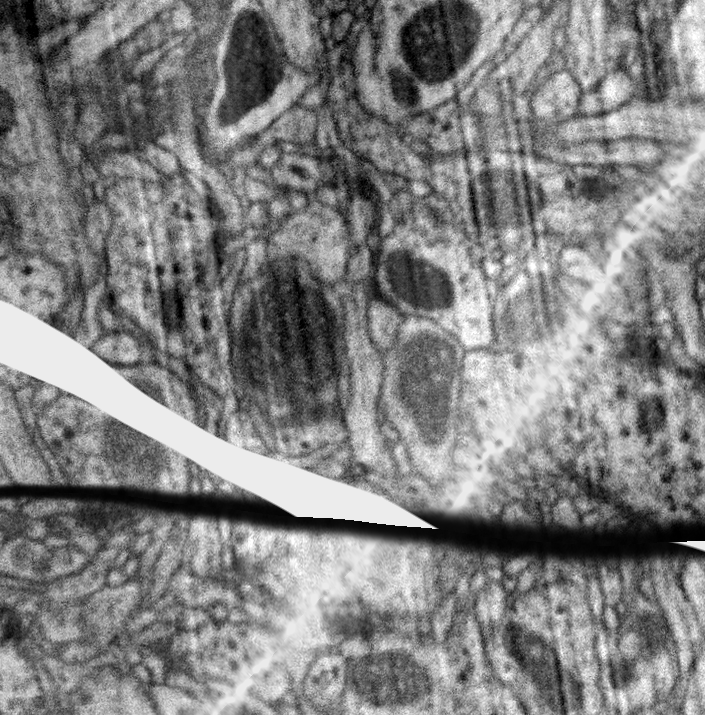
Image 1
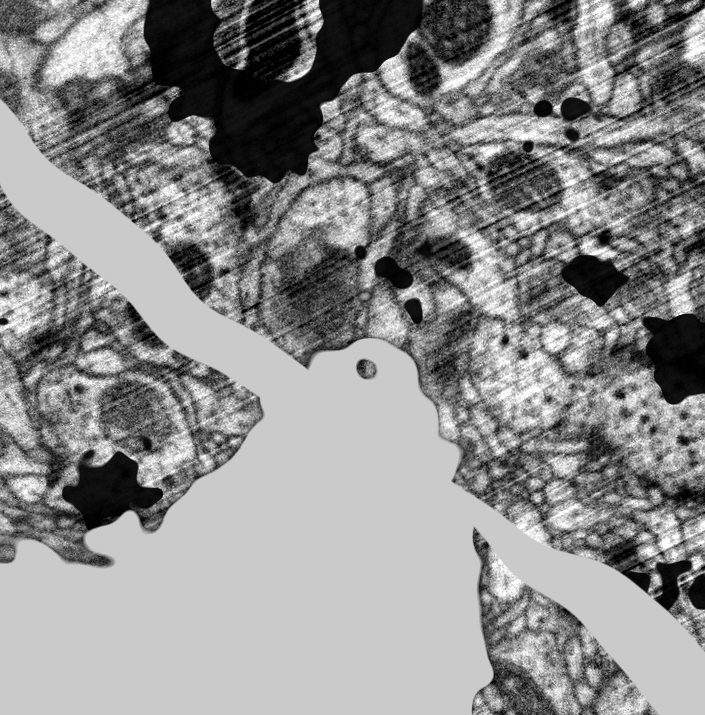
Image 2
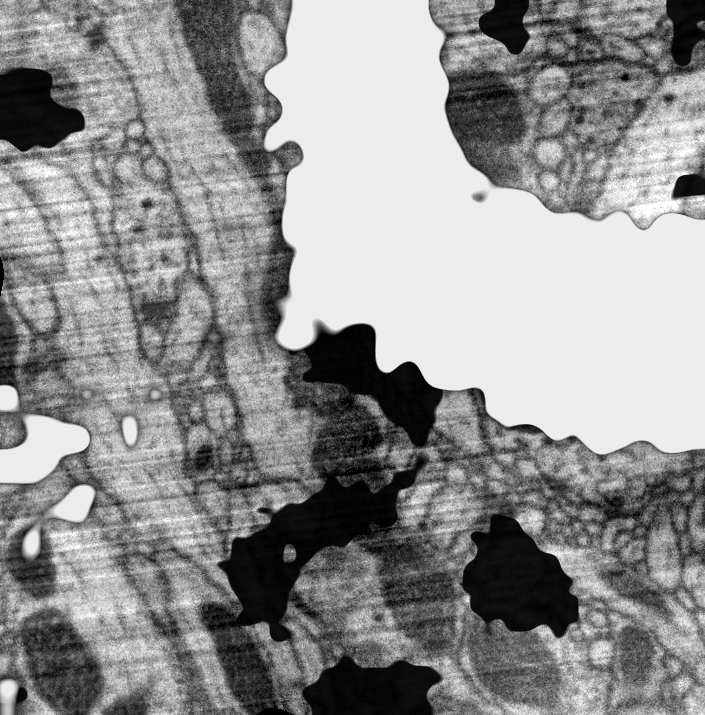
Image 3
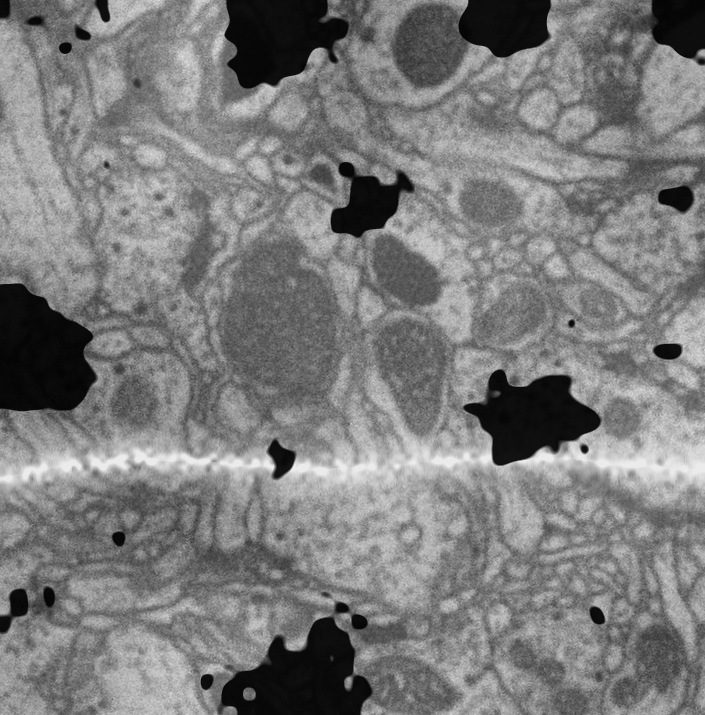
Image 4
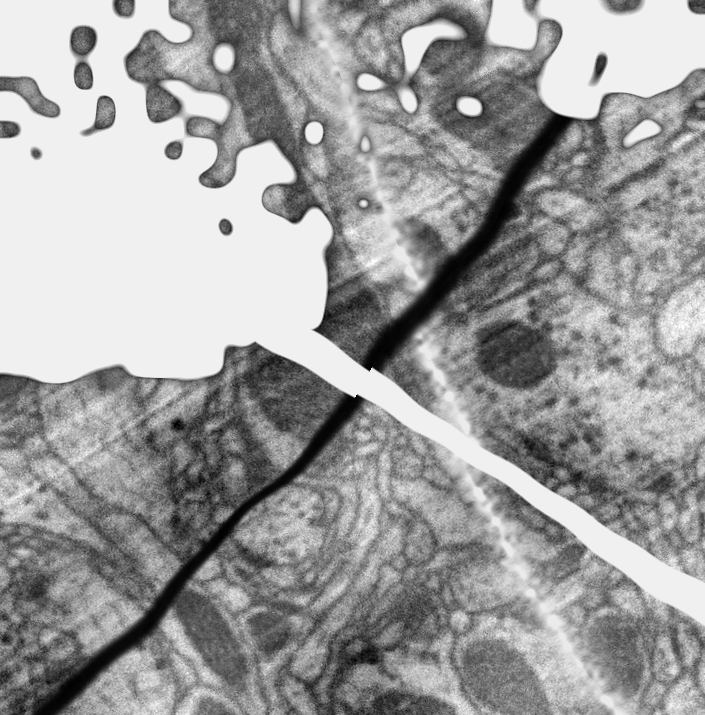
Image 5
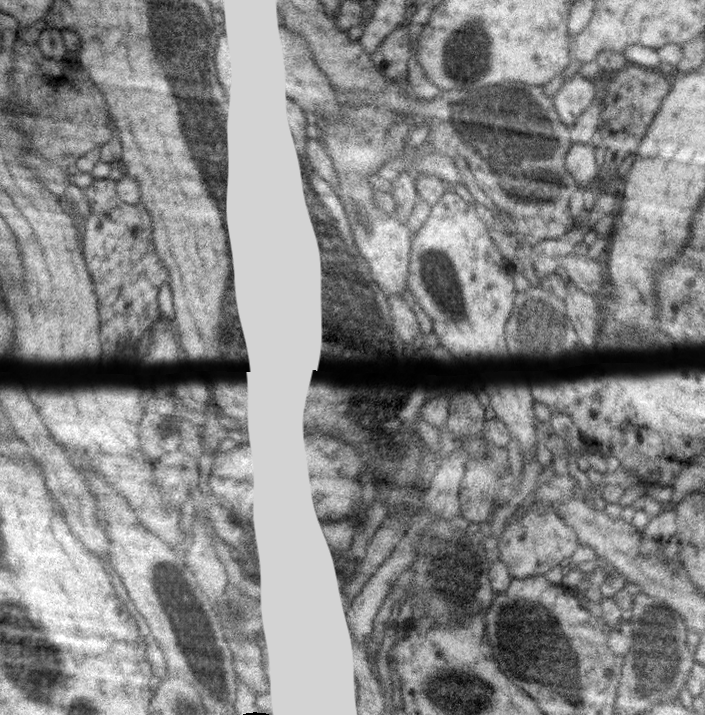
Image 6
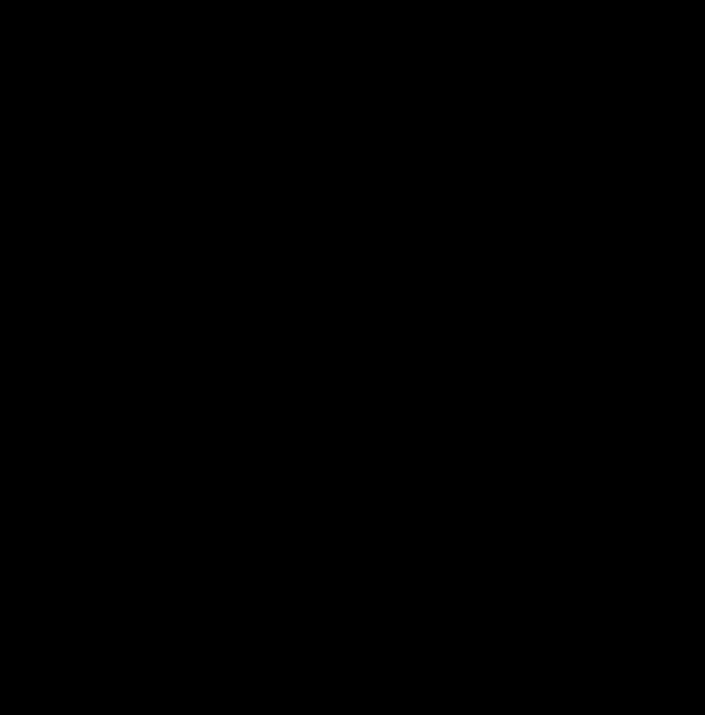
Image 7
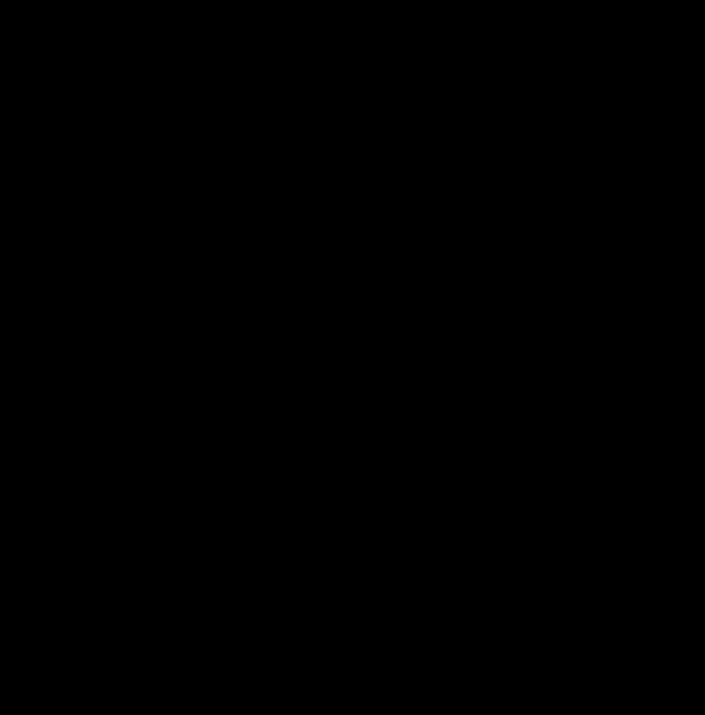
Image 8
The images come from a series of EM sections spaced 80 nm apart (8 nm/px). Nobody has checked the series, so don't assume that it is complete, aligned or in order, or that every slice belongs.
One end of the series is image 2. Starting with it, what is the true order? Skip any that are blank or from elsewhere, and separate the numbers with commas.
2, 1, 4, 5, 6, 3

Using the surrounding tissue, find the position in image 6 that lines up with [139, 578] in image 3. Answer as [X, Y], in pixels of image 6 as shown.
[99, 557]

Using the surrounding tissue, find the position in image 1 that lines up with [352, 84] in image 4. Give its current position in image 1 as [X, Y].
[361, 87]

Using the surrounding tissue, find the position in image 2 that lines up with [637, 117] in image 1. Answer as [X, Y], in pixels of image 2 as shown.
[644, 124]

